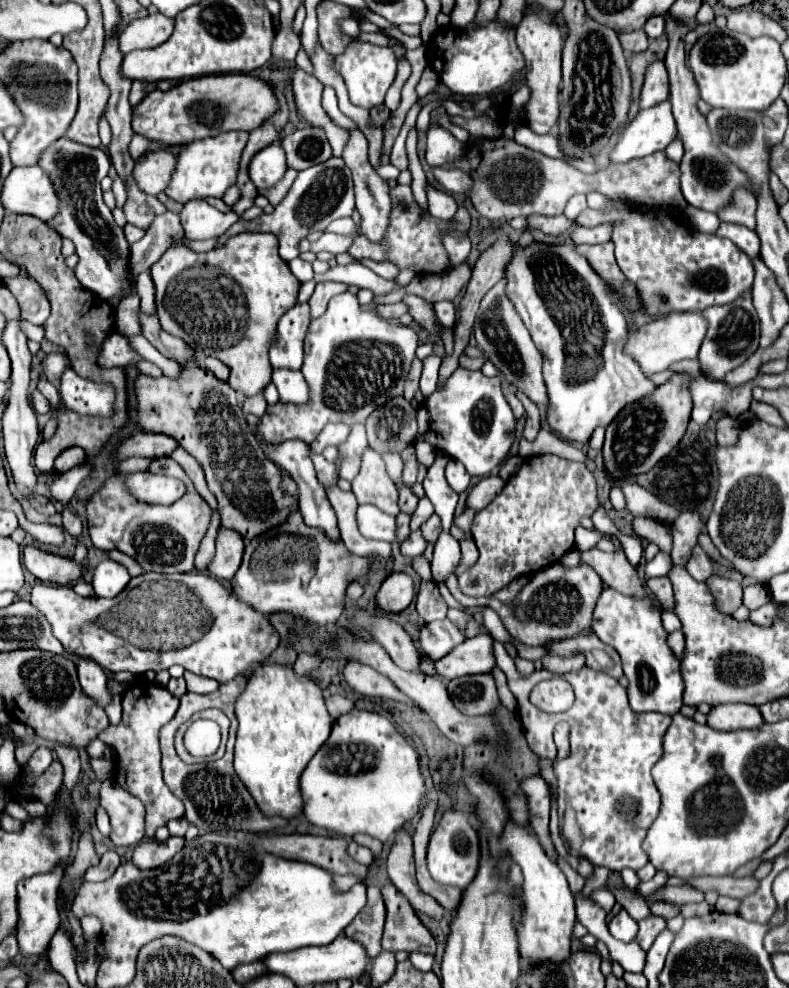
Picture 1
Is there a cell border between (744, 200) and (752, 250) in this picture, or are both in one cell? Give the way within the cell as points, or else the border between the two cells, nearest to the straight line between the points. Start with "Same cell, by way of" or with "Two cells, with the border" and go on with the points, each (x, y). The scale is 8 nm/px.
Two cells, with the border (721, 222), (738, 223), (742, 226), (746, 226), (746, 228), (755, 230)

